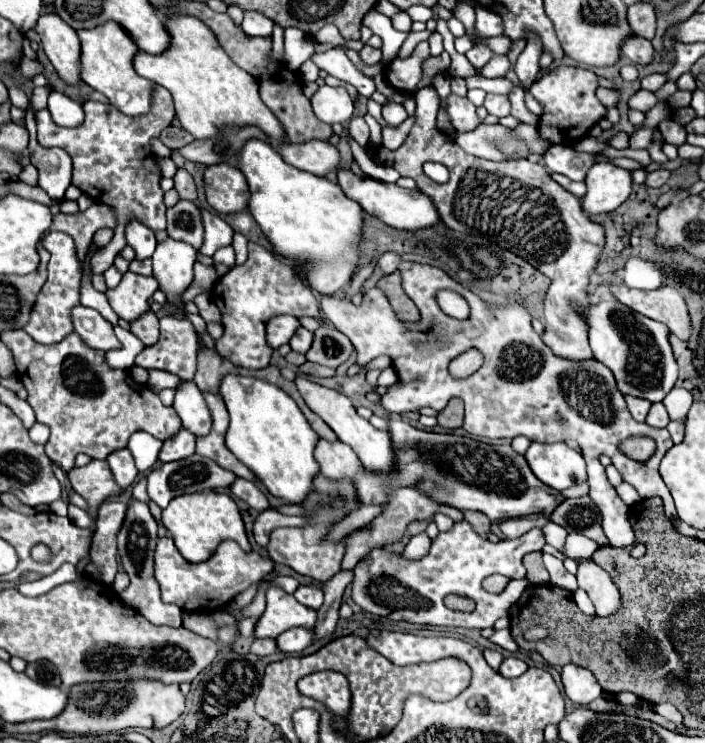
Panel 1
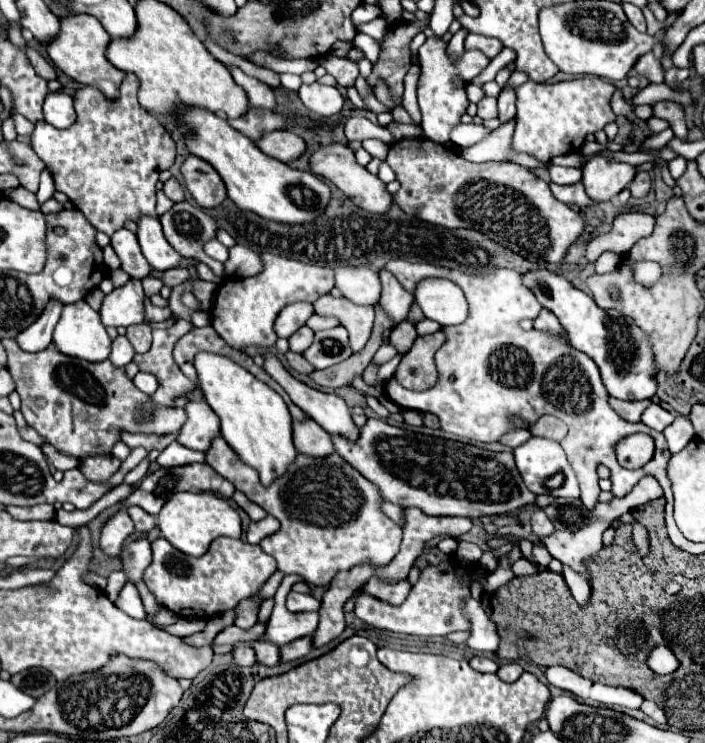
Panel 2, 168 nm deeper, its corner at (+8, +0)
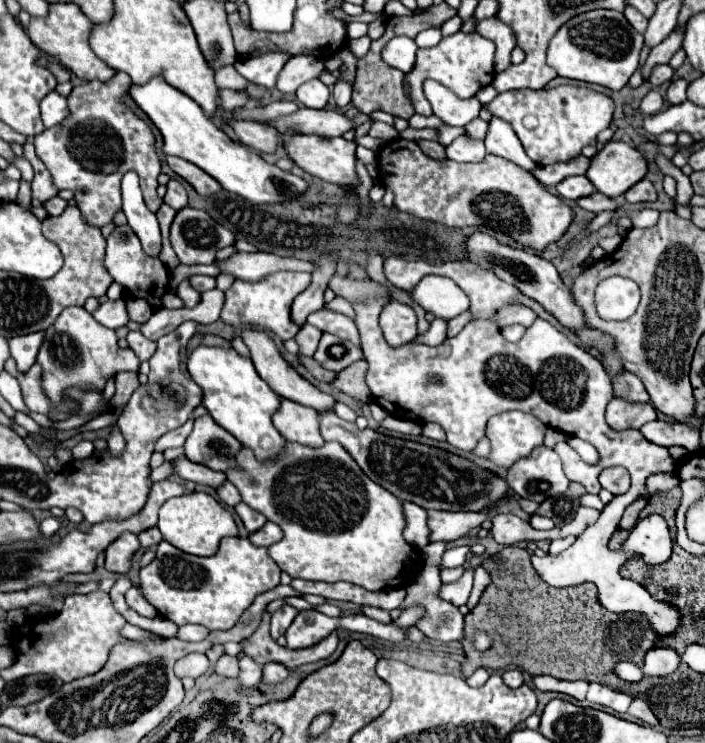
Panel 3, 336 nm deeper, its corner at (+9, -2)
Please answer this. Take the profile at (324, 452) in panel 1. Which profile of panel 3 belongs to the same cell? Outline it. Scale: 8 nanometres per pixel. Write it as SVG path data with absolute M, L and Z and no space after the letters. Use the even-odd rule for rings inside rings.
M282 400L272 422L288 442L298 442L310 448L320 448L324 444L320 434L320 414L312 408L292 404L292 400Z

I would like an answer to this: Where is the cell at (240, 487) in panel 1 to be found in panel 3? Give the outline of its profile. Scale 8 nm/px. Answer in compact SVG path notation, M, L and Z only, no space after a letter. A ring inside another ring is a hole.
M244 502L236 504L236 512L238 512L238 516L242 518L242 522L244 522L244 526L246 526L248 532L256 532L258 528L262 528L262 526L268 522L264 514L252 510L252 508L250 508L248 504L244 504Z

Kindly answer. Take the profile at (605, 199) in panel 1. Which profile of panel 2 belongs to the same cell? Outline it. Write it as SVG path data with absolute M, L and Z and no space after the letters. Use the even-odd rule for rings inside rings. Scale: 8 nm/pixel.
M595 154L583 164L583 184L589 192L589 198L595 202L605 202L617 196L629 186L635 174L635 166L617 162L603 154Z

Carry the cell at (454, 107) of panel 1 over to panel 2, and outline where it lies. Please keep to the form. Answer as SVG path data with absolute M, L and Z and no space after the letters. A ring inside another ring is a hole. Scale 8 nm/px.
M427 38L425 44L419 48L419 66L421 66L421 78L419 78L419 106L423 114L423 134L437 142L445 144L449 142L449 132L453 126L459 124L461 114L465 114L469 100L465 94L465 86L489 64L489 58L481 50L465 50L461 58L451 60L447 54L447 42L443 38ZM455 78L463 80L461 86L455 86Z

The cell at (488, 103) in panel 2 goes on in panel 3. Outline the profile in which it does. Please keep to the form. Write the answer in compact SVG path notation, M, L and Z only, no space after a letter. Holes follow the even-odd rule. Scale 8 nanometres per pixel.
M474 118L472 122L466 124L466 132L474 138L484 138L486 130L488 130L488 122L484 122L482 118Z

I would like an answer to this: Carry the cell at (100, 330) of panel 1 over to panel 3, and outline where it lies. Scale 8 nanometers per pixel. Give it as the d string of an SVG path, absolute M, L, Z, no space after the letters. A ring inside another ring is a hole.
M70 306L46 330L46 340L38 352L38 364L44 370L44 378L42 378L44 392L52 400L52 404L56 408L60 408L60 414L50 414L50 418L60 420L74 410L74 404L62 404L64 388L80 386L80 388L104 390L104 384L110 376L114 376L116 372L122 372L122 370L136 372L140 366L140 360L136 358L136 354L130 348L122 350L118 346L118 338L114 334L114 330L98 324L92 318L92 314L86 312L86 308Z

